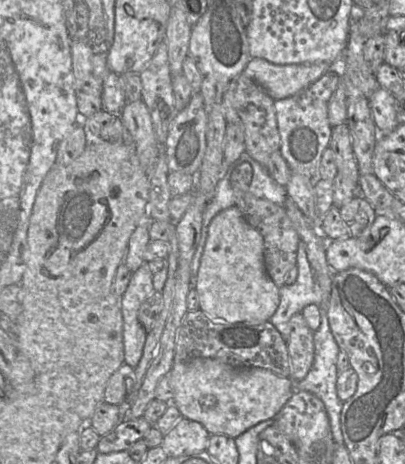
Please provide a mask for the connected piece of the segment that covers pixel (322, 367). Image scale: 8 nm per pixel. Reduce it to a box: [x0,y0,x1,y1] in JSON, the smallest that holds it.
[295,308,344,445]

